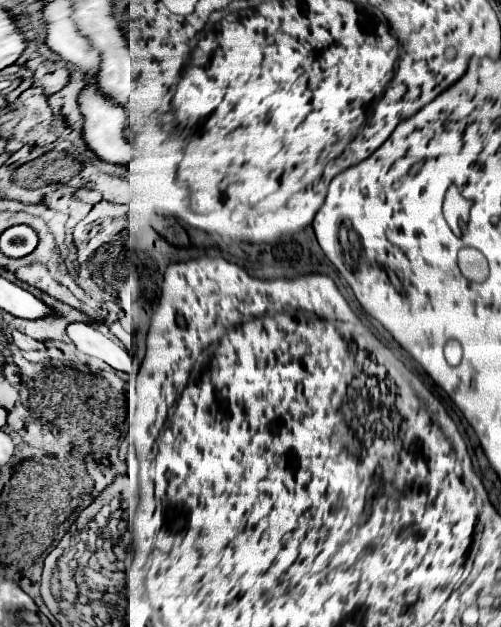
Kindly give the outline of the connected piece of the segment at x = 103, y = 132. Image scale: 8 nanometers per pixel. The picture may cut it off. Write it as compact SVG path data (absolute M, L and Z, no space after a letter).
M98 73L90 75L88 81L84 81L82 89L78 91L78 107L84 115L84 139L88 147L104 161L108 163L120 163L128 165L130 159L134 157L134 147L126 141L124 137L124 123L126 123L126 113L124 109L106 93L98 91Z

